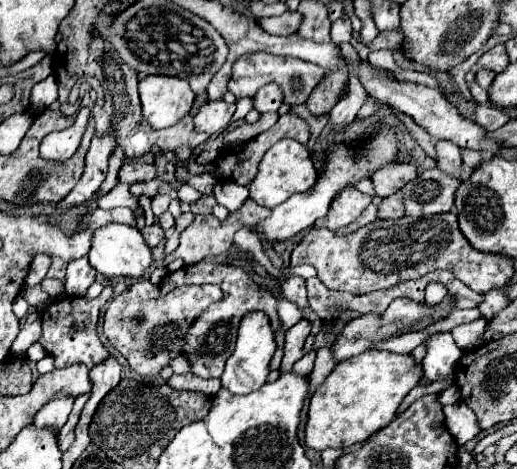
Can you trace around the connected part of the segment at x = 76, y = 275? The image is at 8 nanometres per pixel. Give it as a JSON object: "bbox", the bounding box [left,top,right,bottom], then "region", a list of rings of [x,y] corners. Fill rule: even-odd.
{"bbox":[65,257,97,297],"region":[[[87,257],[75,259],[67,267],[67,279],[65,279],[65,293],[73,297],[81,297],[87,293],[87,289],[95,283],[97,271],[89,265]]]}

